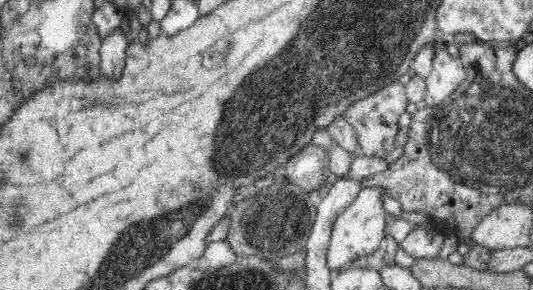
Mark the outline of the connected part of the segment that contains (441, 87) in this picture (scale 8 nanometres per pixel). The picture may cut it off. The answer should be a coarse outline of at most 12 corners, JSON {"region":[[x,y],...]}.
{"region":[[440,50],[425,78],[424,105],[442,103],[463,83],[467,69]]}

